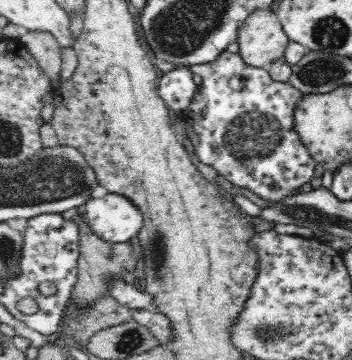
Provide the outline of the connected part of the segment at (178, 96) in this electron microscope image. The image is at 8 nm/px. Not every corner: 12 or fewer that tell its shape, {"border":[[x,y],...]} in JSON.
{"border":[[191,68],[162,74],[160,97],[177,114],[199,88]]}

